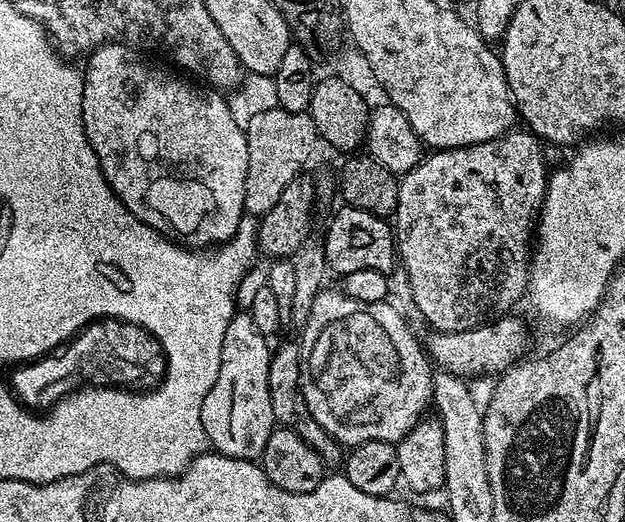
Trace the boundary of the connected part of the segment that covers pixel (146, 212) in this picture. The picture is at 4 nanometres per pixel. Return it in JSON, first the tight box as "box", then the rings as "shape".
{"box":[82,43,248,251],"shape":[[[109,43],[99,45],[87,54],[88,66],[83,66],[82,76],[84,79],[84,90],[82,91],[82,119],[84,120],[84,133],[88,136],[88,142],[96,152],[100,161],[100,169],[108,181],[108,186],[116,193],[127,209],[142,223],[146,223],[152,229],[158,229],[168,235],[181,233],[183,244],[196,251],[204,251],[209,247],[219,247],[235,238],[240,229],[240,220],[246,217],[244,208],[244,196],[246,195],[246,167],[248,166],[248,134],[245,126],[239,125],[230,111],[228,102],[223,92],[211,87],[199,89],[180,77],[175,77],[168,69],[139,57],[133,46],[123,43]]]}

